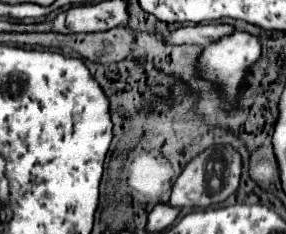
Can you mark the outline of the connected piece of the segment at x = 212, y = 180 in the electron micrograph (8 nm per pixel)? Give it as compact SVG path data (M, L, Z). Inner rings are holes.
M212 144L186 164L186 168L182 170L172 188L170 204L180 208L208 208L212 204L220 204L238 190L240 174L242 174L240 152L232 144Z

